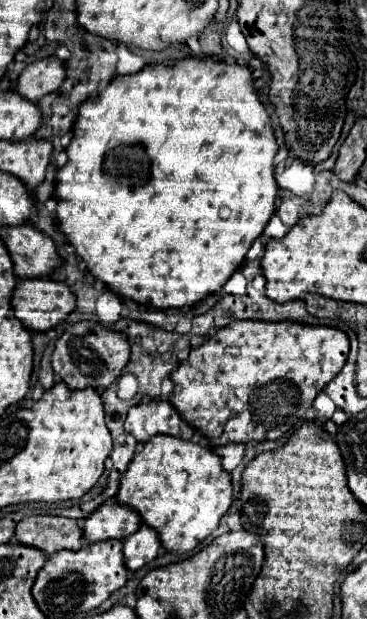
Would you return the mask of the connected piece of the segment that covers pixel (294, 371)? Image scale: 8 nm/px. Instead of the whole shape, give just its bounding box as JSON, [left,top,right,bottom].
[169,322,347,446]

